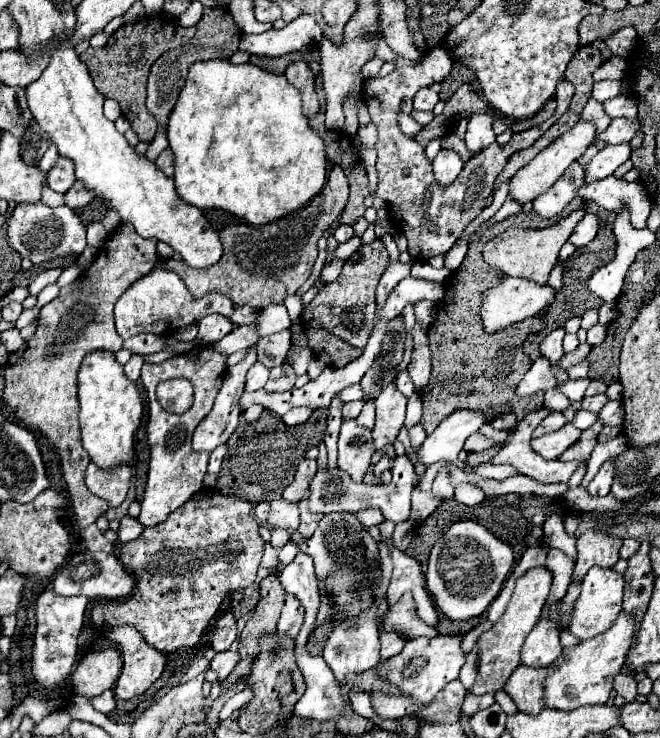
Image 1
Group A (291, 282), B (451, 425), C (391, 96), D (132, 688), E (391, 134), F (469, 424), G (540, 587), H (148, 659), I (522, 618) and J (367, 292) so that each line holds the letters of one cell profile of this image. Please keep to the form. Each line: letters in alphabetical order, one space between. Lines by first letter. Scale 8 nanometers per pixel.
A
B F
C E
D H
G I
J

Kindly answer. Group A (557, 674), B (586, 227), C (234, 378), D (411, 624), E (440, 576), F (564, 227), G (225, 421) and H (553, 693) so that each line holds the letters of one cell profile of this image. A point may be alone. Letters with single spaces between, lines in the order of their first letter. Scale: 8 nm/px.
A H
B
C G
D
E
F

